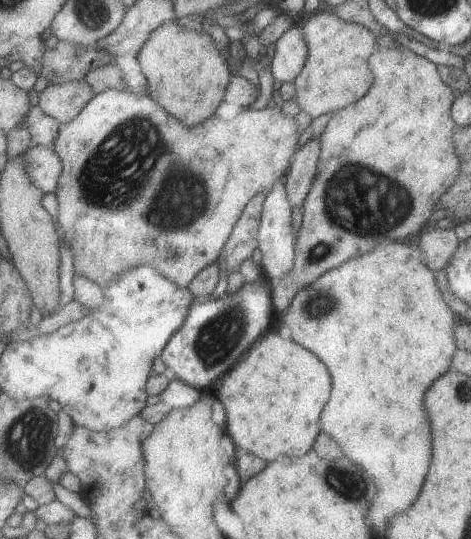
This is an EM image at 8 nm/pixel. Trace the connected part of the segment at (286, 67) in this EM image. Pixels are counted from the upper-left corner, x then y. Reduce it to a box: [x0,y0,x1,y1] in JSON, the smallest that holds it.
[272,19,308,85]

